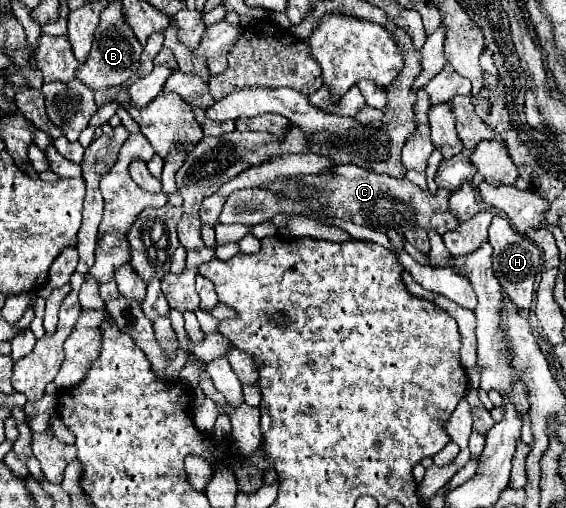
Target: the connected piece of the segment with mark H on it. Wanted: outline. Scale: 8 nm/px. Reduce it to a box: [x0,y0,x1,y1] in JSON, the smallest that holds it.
[489,216,543,312]

